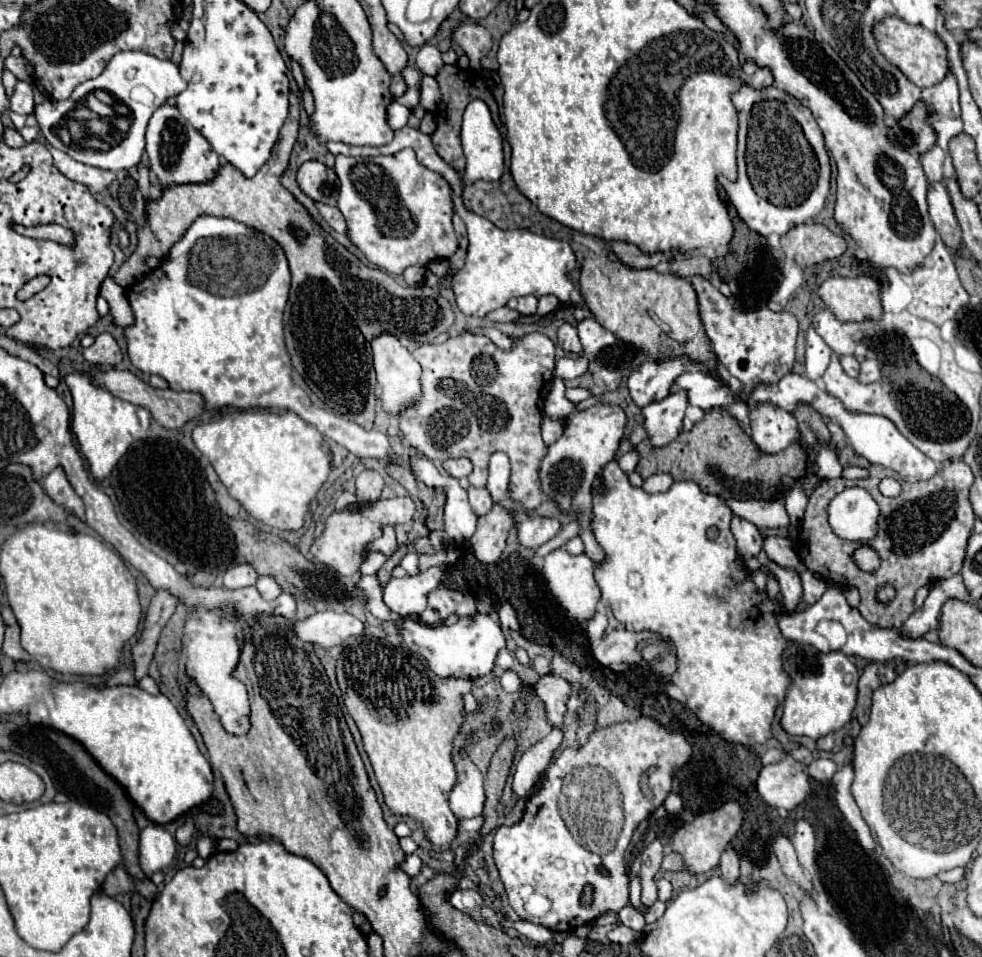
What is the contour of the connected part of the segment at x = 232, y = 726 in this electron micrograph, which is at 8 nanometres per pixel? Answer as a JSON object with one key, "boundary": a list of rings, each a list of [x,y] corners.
{"boundary":[[[197,608],[193,610],[193,614],[187,616],[185,626],[183,626],[183,638],[181,638],[187,678],[209,698],[215,714],[221,720],[221,726],[229,734],[237,734],[237,736],[247,734],[251,728],[247,688],[241,680],[233,678],[233,670],[237,668],[241,648],[243,648],[245,626],[247,626],[245,622],[235,622],[217,612]]]}

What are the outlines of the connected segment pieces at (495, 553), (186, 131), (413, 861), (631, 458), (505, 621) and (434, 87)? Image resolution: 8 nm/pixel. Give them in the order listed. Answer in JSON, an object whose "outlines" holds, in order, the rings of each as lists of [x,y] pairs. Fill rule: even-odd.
{"outlines":[[[[493,506],[493,510],[477,520],[477,530],[469,538],[469,548],[483,564],[493,564],[499,560],[509,530],[513,528],[513,518],[505,514],[499,506]]],[[[169,104],[161,106],[149,120],[147,154],[149,154],[151,170],[155,172],[163,188],[177,184],[211,182],[217,176],[219,168],[223,166],[221,158],[217,158],[217,154],[209,150],[209,142],[205,142],[205,138],[201,138],[201,134],[197,134],[197,130],[193,130],[193,126],[185,122],[185,118],[181,118],[179,110]]],[[[409,854],[409,856],[405,856],[403,864],[399,864],[399,870],[407,872],[409,876],[417,876],[417,874],[421,872],[421,860],[419,860],[419,856],[417,856],[417,854]]],[[[633,450],[627,452],[627,454],[623,454],[623,456],[617,460],[617,464],[619,464],[619,468],[621,468],[625,474],[631,474],[631,472],[635,470],[635,466],[637,466],[637,454],[633,454]]],[[[503,604],[503,608],[497,608],[497,616],[503,628],[507,630],[519,630],[519,622],[517,622],[517,614],[509,604]]],[[[424,76],[419,89],[418,107],[426,109],[428,112],[436,112],[441,101],[441,93],[436,79],[431,76]]]]}

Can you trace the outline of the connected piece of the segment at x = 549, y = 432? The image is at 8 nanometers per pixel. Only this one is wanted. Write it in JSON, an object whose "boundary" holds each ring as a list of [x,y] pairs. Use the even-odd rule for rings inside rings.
{"boundary":[[[551,418],[543,420],[541,430],[543,430],[543,442],[545,442],[545,446],[551,446],[563,434],[563,426],[557,420],[551,420]]]}

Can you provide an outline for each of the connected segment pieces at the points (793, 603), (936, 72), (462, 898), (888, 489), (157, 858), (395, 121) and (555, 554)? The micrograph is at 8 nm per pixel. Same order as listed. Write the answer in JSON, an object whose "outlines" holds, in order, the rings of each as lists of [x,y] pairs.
{"outlines":[[[[773,562],[769,564],[769,570],[777,576],[779,586],[781,586],[781,596],[783,596],[783,612],[797,612],[799,604],[801,604],[801,596],[803,596],[803,588],[801,588],[801,580],[797,574],[793,574],[793,570],[785,570],[781,566],[773,566]]],[[[887,16],[875,22],[873,36],[877,40],[877,50],[917,86],[933,86],[949,72],[945,44],[923,26],[911,26],[897,16]]],[[[457,888],[449,898],[451,898],[449,900],[451,906],[455,906],[457,910],[461,910],[465,914],[475,914],[475,910],[483,908],[483,896],[475,888],[471,888],[471,890]]],[[[883,478],[879,482],[879,490],[883,496],[897,496],[901,494],[901,484],[895,478]]],[[[152,824],[140,832],[139,864],[145,876],[165,870],[175,856],[175,842],[163,826]]],[[[392,101],[387,108],[387,120],[389,120],[389,126],[393,130],[399,130],[403,126],[407,126],[407,118],[409,118],[409,110],[405,106],[401,105],[397,101]]],[[[557,548],[551,554],[547,554],[543,568],[541,568],[541,576],[545,580],[545,588],[547,588],[549,596],[577,624],[587,624],[595,616],[597,604],[601,598],[601,592],[599,592],[599,586],[593,578],[593,572],[595,572],[595,564],[585,554],[583,556],[571,556],[563,548]]]]}

